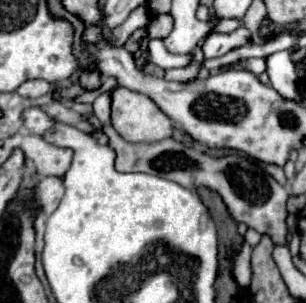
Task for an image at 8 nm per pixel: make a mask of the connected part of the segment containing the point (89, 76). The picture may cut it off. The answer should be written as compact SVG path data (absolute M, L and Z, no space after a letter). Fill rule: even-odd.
M84 69L82 71L82 75L80 75L80 87L92 91L92 89L98 89L100 85L102 83L100 83L100 71L98 69L92 69L92 71Z

